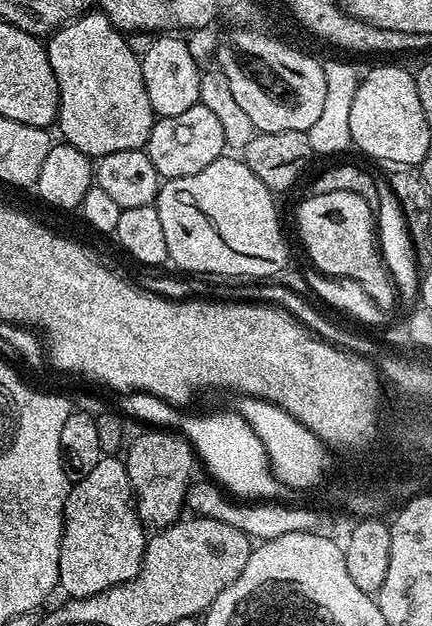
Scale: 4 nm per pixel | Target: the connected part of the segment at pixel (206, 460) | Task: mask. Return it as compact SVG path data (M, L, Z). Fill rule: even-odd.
M130 391L125 395L122 395L120 411L128 418L137 418L147 424L147 426L154 426L165 430L177 431L182 437L184 437L192 446L192 450L195 451L198 461L203 464L206 470L210 473L210 479L215 481L218 485L223 487L231 497L238 501L272 501L282 499L281 496L287 494L288 488L284 486L274 475L271 465L269 463L268 454L261 444L261 440L257 438L257 434L253 432L248 422L239 415L235 410L230 412L215 412L213 414L205 414L203 416L197 416L180 407L171 406L168 402L161 400L159 397L153 396L151 393L145 393L143 391Z

